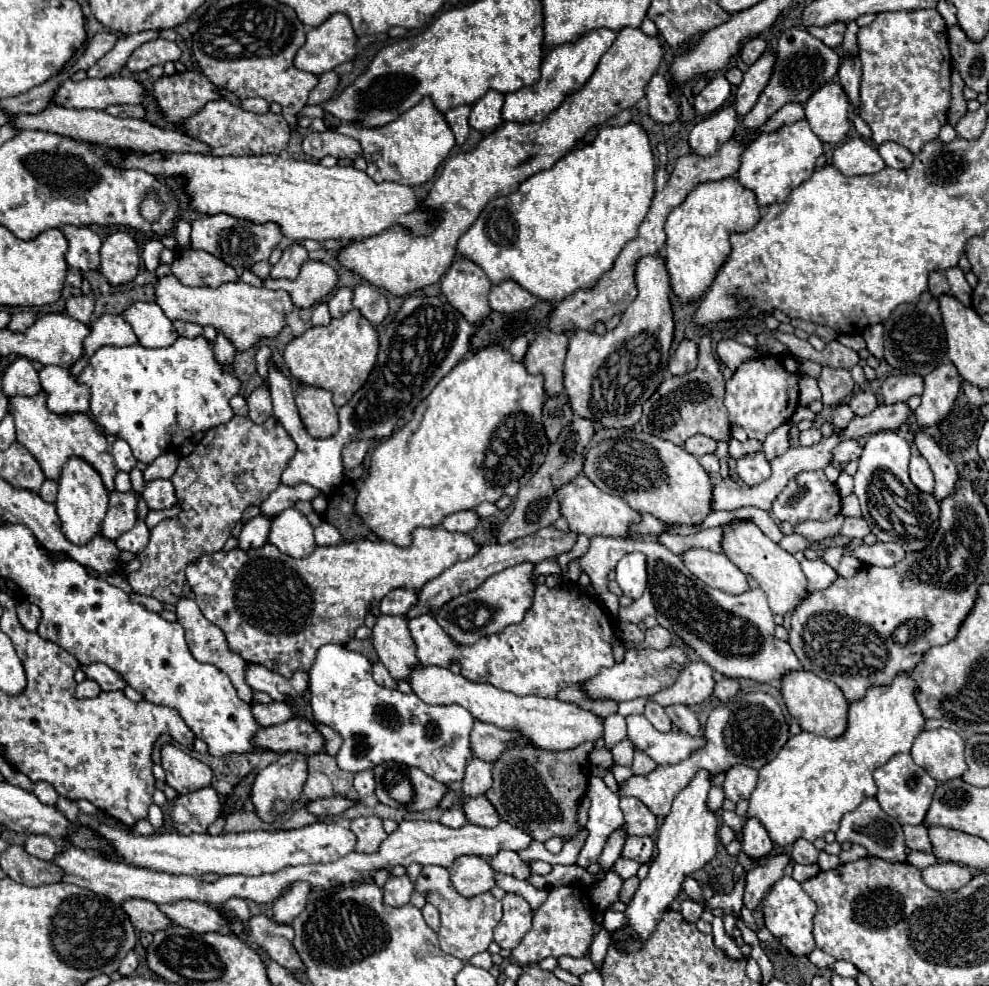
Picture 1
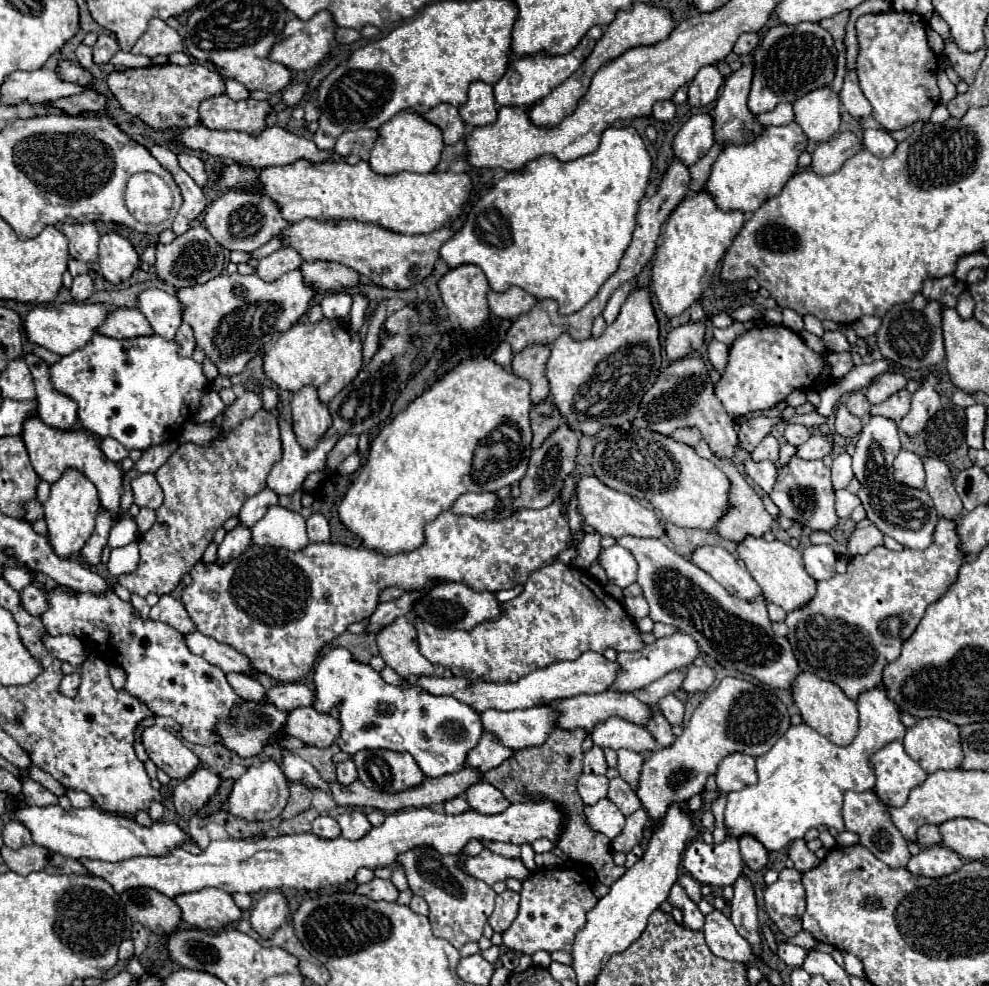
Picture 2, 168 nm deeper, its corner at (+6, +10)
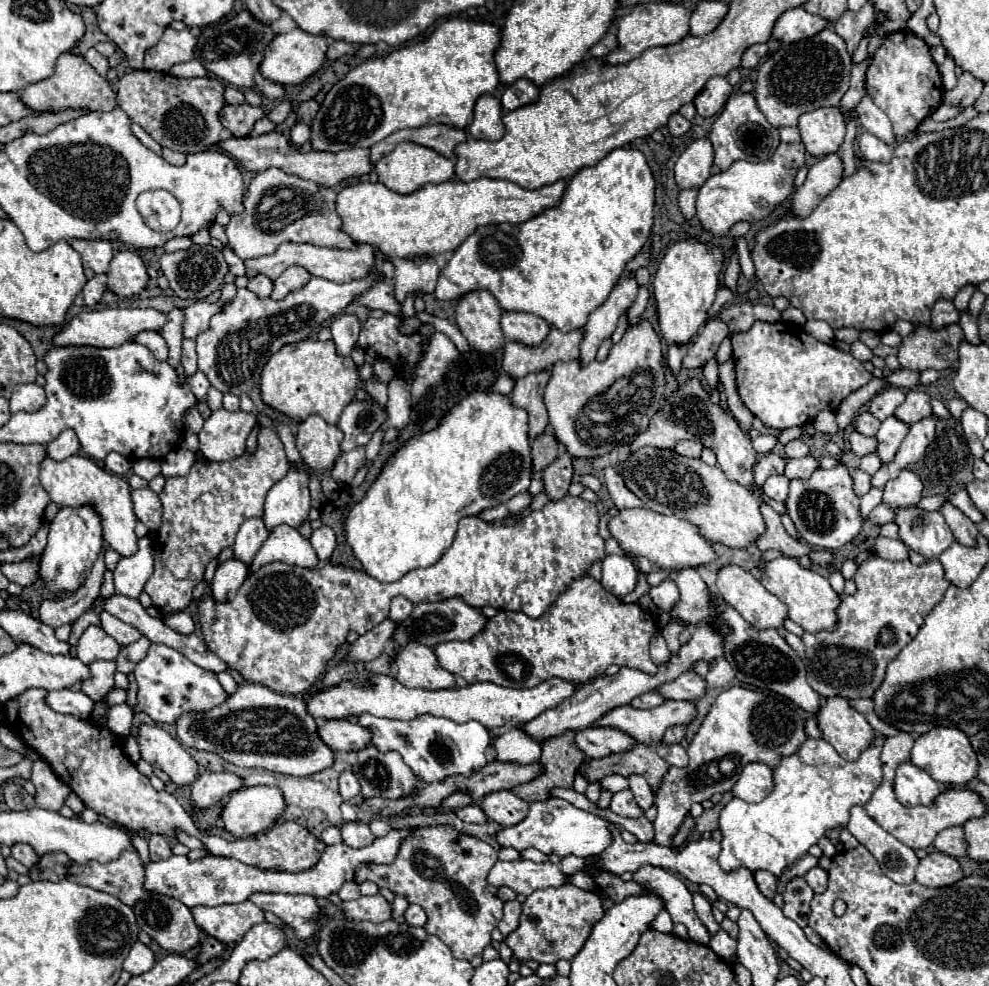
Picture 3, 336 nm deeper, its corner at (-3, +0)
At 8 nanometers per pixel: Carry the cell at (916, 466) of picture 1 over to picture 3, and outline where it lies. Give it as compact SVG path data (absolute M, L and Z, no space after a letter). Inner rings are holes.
M905 468L901 474L893 480L889 480L883 488L883 502L891 508L905 508L905 506L915 506L923 498L923 482L921 478Z

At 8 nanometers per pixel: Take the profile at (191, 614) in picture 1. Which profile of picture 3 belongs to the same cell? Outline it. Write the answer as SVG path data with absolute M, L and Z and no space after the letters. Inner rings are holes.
M173 612L173 614L165 614L163 616L163 622L165 626L173 628L175 632L179 634L191 634L195 630L195 624L193 624L193 618L185 612Z

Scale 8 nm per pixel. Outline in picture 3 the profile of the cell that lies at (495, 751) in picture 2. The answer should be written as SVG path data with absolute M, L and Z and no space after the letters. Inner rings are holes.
M511 728L503 736L499 736L493 744L499 762L517 762L517 764L533 764L541 758L541 746L533 742L523 730Z

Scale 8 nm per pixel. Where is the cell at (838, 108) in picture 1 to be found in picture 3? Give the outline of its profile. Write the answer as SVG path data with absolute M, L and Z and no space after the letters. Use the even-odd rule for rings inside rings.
M827 106L805 112L799 118L801 140L809 154L827 156L839 150L845 138L845 118L839 108Z

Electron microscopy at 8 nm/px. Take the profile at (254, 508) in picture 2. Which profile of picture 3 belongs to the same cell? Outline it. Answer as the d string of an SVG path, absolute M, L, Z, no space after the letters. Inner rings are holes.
M263 518L245 520L237 532L233 556L239 558L241 562L251 562L255 558L257 550L261 548L261 544L267 540L267 536L269 536L269 530L265 530Z

